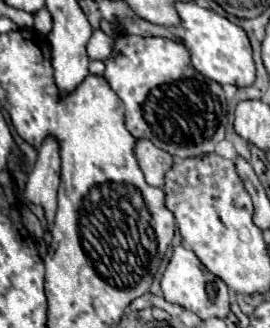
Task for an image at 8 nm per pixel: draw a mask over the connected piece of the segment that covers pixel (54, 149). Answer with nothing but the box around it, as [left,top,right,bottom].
[26,138,60,230]

